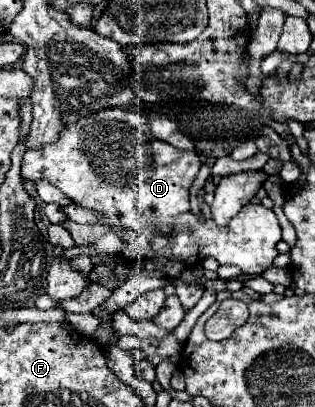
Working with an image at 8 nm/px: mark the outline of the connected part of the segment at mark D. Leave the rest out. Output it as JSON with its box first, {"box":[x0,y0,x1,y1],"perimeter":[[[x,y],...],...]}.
{"box":[21,107,281,277],"perimeter":[[[107,107],[63,127],[55,143],[41,149],[27,149],[21,161],[21,177],[31,183],[49,181],[59,191],[63,191],[75,205],[91,209],[103,219],[101,225],[109,225],[123,239],[125,247],[119,253],[125,263],[133,265],[135,271],[155,271],[163,277],[177,277],[185,269],[201,265],[205,257],[213,257],[219,265],[237,265],[245,275],[261,275],[271,267],[277,257],[275,245],[281,241],[281,227],[273,213],[257,203],[247,203],[225,227],[217,227],[211,219],[201,221],[189,207],[189,189],[199,173],[201,155],[197,151],[181,151],[169,143],[161,143],[149,131],[149,117],[141,109],[121,109]]]}

